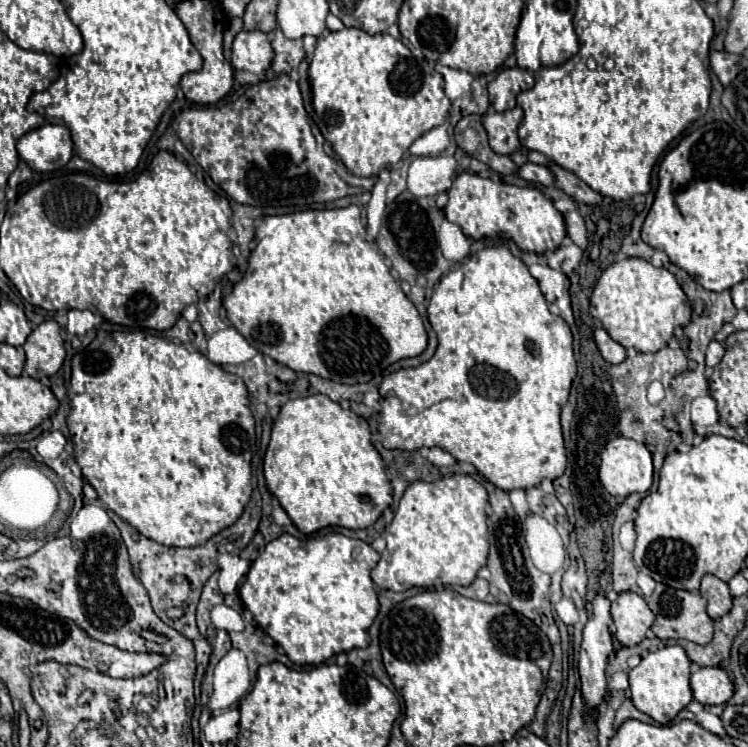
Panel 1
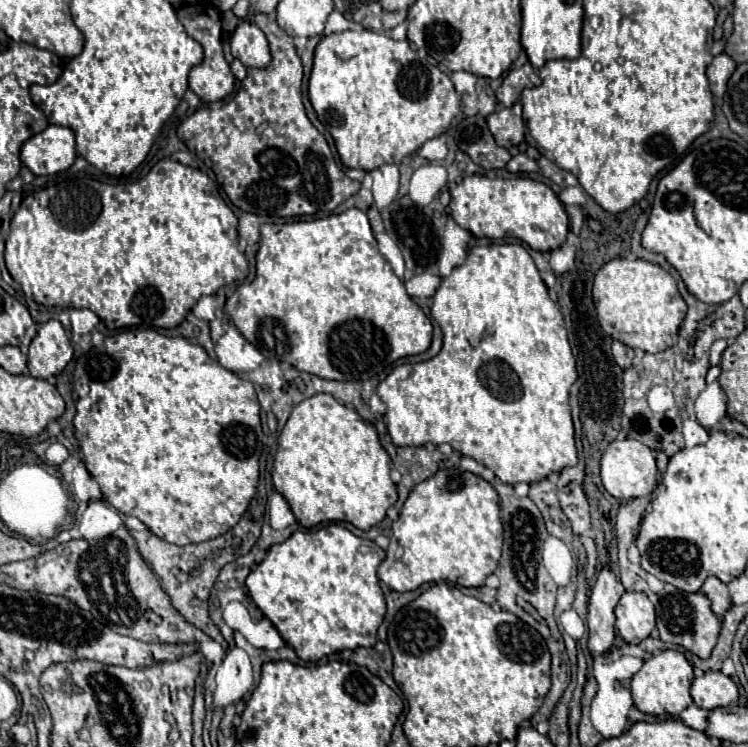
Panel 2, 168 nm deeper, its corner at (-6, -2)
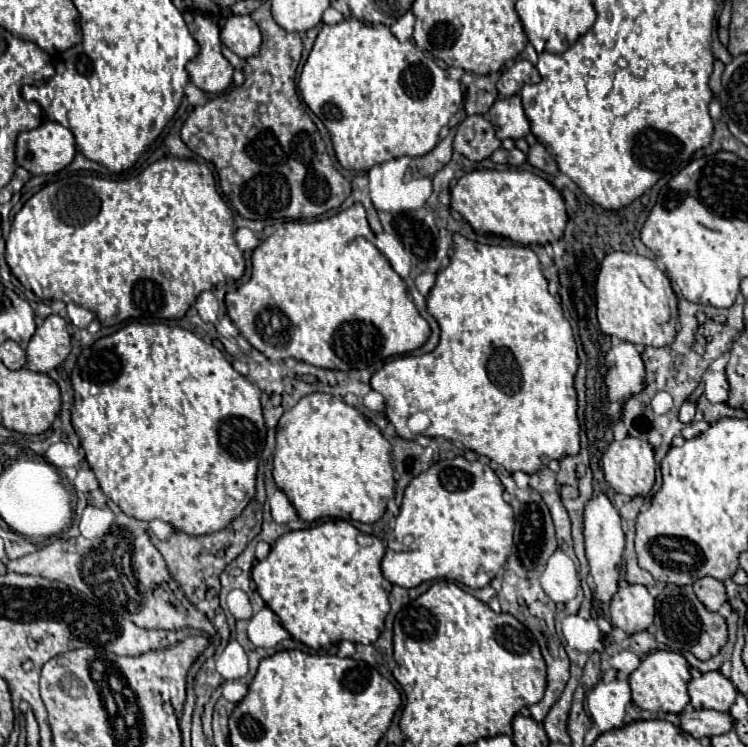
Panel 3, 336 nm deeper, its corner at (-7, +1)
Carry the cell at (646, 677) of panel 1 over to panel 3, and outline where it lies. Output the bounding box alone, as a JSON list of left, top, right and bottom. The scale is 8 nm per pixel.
[629,651,689,713]

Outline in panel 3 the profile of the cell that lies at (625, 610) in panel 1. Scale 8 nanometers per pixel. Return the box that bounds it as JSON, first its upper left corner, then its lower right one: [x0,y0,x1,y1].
[609,585,655,635]

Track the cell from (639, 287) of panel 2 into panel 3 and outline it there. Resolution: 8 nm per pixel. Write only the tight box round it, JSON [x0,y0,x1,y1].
[597,251,677,347]

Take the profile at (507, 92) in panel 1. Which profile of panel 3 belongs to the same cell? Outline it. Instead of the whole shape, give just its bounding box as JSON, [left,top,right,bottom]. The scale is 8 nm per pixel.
[497,61,541,97]

